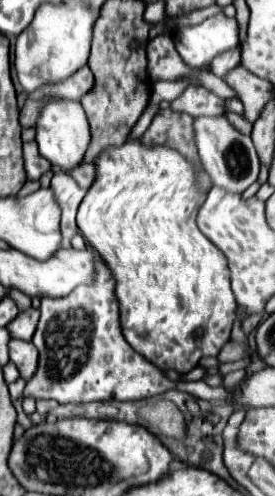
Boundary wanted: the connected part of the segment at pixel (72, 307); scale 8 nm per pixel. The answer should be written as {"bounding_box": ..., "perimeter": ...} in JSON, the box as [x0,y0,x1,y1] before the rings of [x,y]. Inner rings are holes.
{"bounding_box":[23,258,225,404],"perimeter":[[[99,258],[95,264],[93,284],[77,286],[63,298],[41,298],[41,320],[33,336],[39,350],[39,368],[27,382],[23,396],[53,398],[59,404],[83,404],[95,400],[141,400],[163,394],[167,390],[181,390],[201,400],[225,400],[223,386],[211,388],[199,382],[173,382],[161,368],[137,354],[121,334],[119,304],[115,298],[115,282],[109,268]]]}

